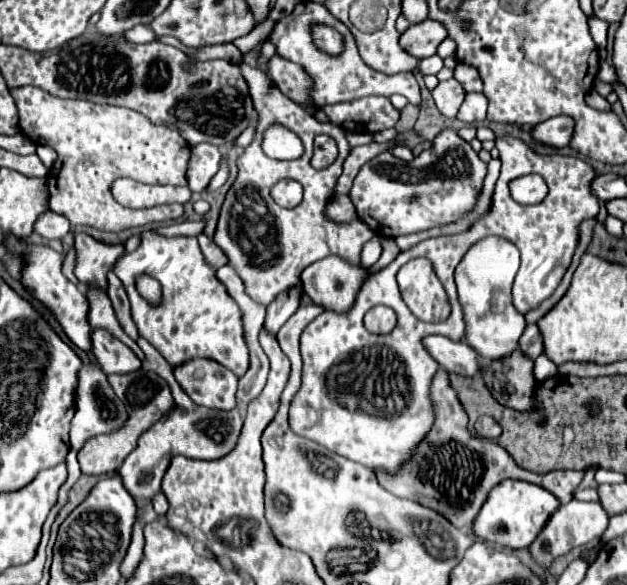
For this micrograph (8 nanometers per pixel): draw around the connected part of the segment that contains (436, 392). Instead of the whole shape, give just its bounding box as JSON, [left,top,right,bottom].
[375,368,583,530]

